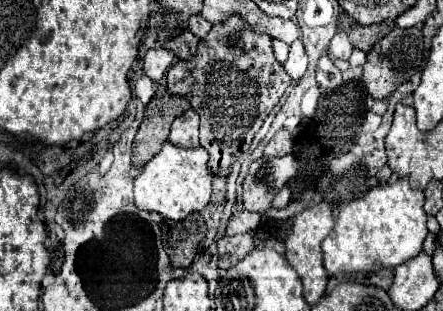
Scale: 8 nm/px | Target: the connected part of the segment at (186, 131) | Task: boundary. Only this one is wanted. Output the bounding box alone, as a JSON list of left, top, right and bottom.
[167,110,199,148]

